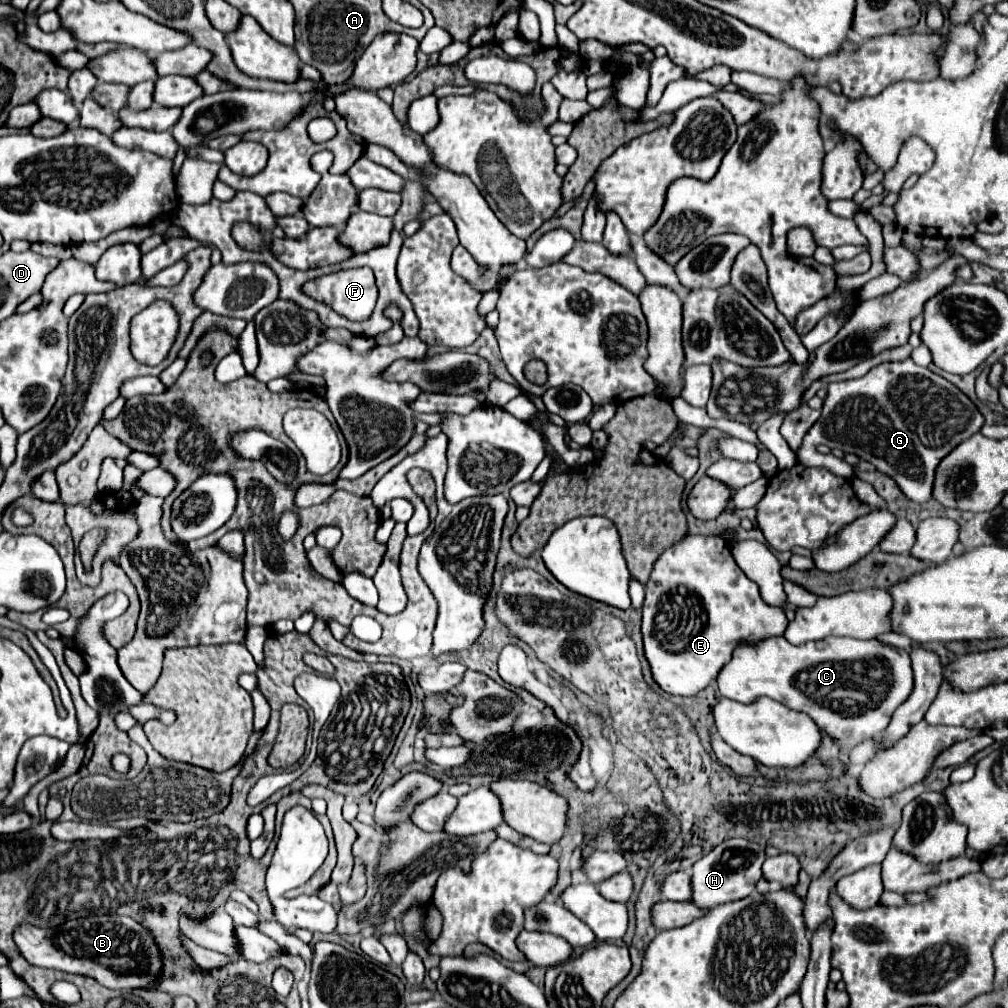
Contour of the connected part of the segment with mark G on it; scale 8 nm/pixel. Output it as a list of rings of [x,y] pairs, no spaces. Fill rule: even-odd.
[[[905,359],[901,363],[881,363],[859,379],[831,383],[823,413],[805,439],[807,449],[823,443],[871,461],[879,471],[893,477],[909,499],[923,503],[931,499],[935,465],[955,445],[977,433],[981,425],[983,415],[961,389]]]

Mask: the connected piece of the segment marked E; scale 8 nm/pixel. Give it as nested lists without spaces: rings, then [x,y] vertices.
[[[687,535],[655,561],[649,583],[645,585],[643,603],[643,649],[651,675],[661,691],[669,695],[693,697],[703,691],[719,671],[731,661],[733,649],[739,645],[755,645],[769,637],[781,637],[789,621],[781,609],[771,609],[761,597],[759,587],[739,569],[731,555],[731,545],[719,537]]]

